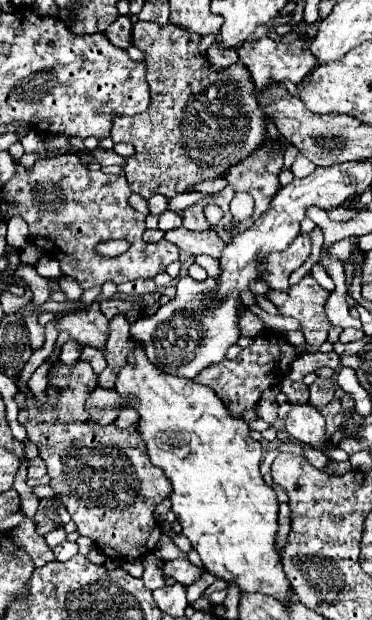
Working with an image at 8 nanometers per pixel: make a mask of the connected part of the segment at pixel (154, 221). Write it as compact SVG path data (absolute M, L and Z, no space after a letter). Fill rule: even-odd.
M163 212L161 216L147 216L147 228L157 228L157 230L173 230L181 226L181 218L177 216L177 212Z

